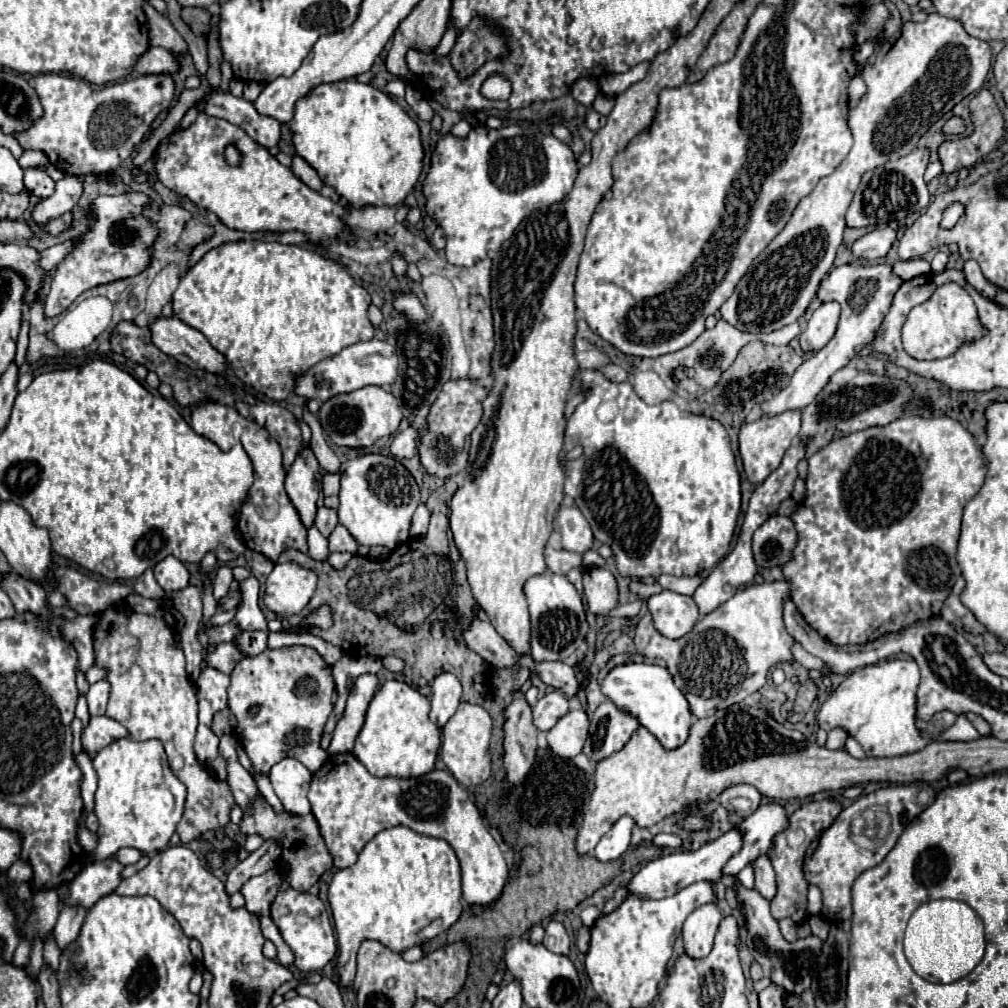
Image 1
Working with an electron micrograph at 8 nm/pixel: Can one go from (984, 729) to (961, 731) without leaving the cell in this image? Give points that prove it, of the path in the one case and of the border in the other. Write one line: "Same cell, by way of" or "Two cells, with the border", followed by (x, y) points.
Two cells, with the border (966, 714), (967, 719), (973, 724), (973, 727), (975, 727), (975, 729), (977, 729), (977, 731), (982, 736)

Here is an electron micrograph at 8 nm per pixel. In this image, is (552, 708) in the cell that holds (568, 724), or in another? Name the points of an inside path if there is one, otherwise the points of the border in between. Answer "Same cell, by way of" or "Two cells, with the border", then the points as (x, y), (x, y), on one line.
Two cells, with the border (544, 734), (546, 732), (549, 732), (557, 724), (557, 721), (559, 721), (559, 719), (561, 719), (563, 715), (566, 715), (570, 711)

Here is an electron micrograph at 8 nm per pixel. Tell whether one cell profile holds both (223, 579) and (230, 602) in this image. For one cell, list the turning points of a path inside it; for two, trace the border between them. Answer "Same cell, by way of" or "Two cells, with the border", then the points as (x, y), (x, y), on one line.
Two cells, with the border (218, 604), (220, 600), (223, 597), (225, 597), (225, 595), (227, 595), (230, 586), (232, 585), (232, 582), (235, 581)

